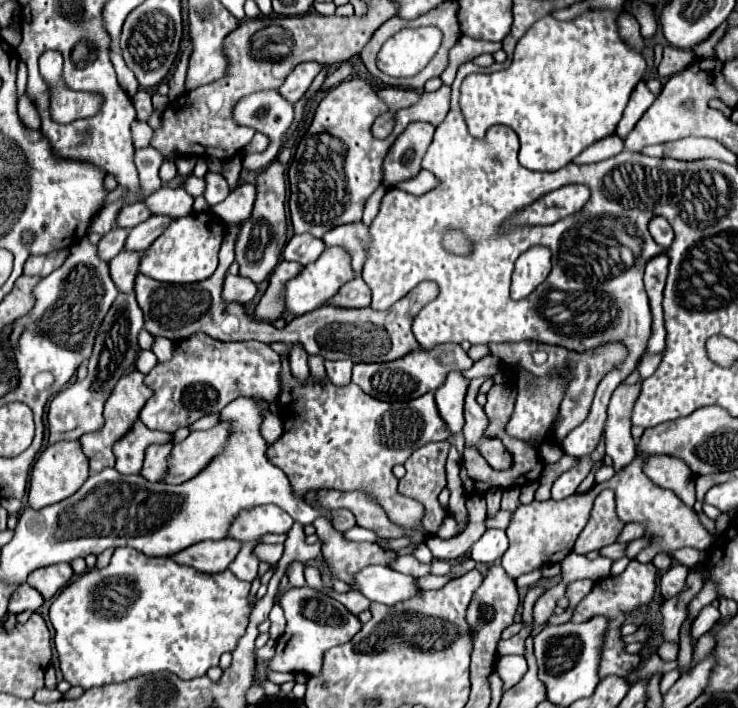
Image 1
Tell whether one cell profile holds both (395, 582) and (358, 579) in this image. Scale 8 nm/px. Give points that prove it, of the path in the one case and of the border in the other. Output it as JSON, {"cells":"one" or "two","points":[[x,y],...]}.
{"cells":"one","points":[[376,580]]}

